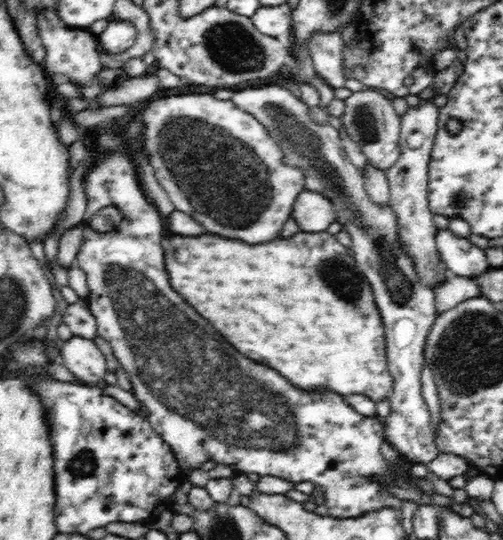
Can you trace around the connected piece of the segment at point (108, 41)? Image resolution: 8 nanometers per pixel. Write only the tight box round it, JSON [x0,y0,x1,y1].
[97,19,137,55]

